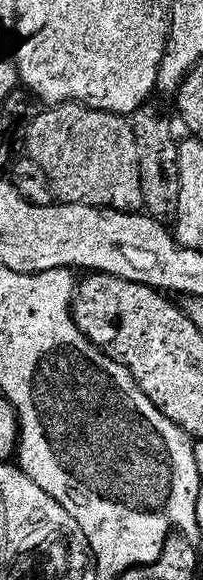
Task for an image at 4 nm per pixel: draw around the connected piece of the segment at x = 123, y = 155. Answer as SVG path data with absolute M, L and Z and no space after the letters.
M80 103L55 105L44 111L28 122L25 145L29 158L43 167L54 198L66 205L90 205L120 213L142 212L143 183L132 120Z

